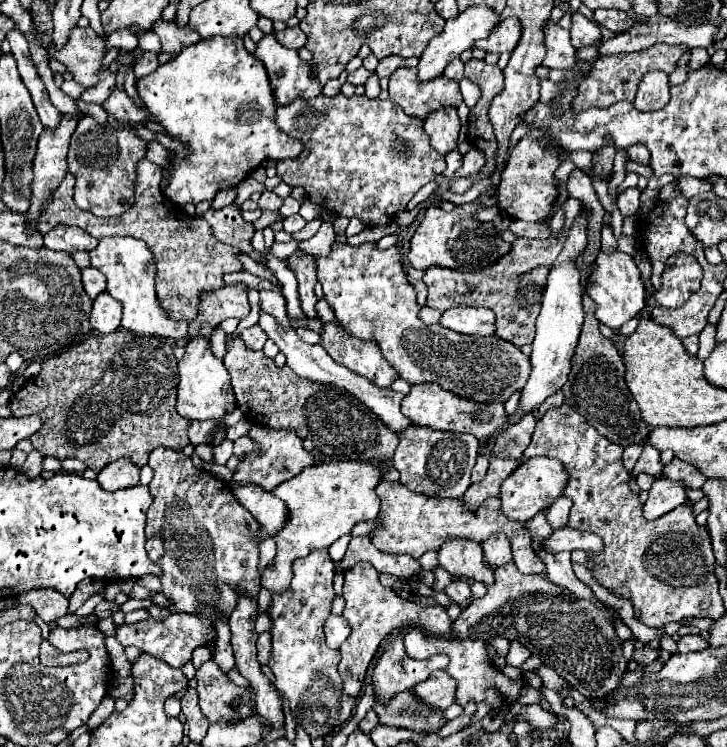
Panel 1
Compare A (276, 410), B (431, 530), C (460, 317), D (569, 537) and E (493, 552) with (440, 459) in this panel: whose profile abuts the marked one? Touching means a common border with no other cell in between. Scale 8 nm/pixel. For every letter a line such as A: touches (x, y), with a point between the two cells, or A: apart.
A: touches (396, 447)
B: touches (426, 495)
C: apart
D: apart
E: apart

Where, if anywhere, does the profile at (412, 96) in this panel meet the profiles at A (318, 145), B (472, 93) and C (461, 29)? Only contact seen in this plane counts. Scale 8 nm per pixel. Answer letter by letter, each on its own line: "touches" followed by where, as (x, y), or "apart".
A: touches (405, 111)
B: touches (458, 92)
C: touches (427, 80)

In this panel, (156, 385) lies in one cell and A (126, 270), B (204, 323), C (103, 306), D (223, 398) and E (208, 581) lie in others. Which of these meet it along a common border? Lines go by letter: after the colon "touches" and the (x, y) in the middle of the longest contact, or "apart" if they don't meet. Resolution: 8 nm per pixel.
A: touches (141, 334)
B: apart
C: touches (107, 333)
D: touches (176, 395)
E: touches (161, 446)

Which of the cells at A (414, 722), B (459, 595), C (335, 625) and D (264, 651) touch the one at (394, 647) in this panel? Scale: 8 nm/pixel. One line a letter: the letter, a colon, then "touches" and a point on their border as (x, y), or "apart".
A: touches (394, 695)
B: apart
C: apart
D: apart

